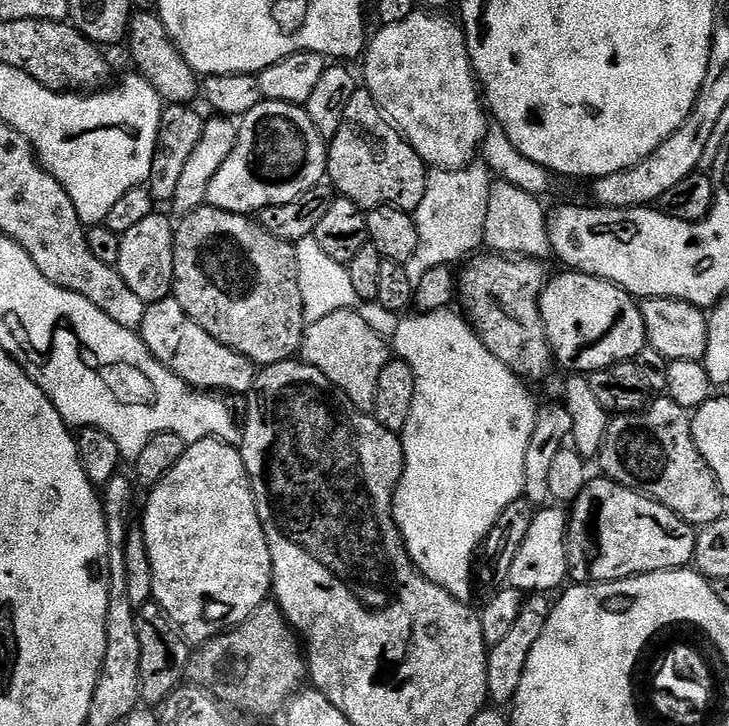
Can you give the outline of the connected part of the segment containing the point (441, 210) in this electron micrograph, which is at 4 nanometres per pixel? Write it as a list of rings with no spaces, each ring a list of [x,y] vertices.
[[[499,126],[489,127],[482,145],[482,160],[483,156],[489,169],[481,162],[473,162],[459,170],[432,168],[429,171],[426,194],[422,194],[422,202],[414,213],[420,245],[418,250],[414,250],[414,258],[410,258],[406,265],[413,286],[422,281],[428,270],[456,266],[459,260],[467,261],[481,251],[494,177],[539,198],[544,196],[543,192],[554,181],[553,173],[538,166],[538,162],[530,162],[530,158],[516,149],[514,142],[510,142],[504,129]]]

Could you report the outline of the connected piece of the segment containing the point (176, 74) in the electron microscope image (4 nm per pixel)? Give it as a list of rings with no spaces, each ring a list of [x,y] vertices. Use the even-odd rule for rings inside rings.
[[[152,10],[133,11],[132,20],[128,24],[126,49],[136,63],[135,71],[144,76],[154,86],[160,99],[168,104],[192,104],[201,91],[202,84],[198,74],[182,58],[176,48],[176,43],[168,37],[166,26],[161,22],[159,15]]]

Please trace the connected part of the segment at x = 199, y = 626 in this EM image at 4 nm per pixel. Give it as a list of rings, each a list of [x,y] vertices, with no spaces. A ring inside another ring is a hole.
[[[214,439],[199,440],[187,445],[182,458],[178,458],[178,466],[174,466],[174,470],[170,470],[170,474],[166,474],[166,478],[162,478],[162,482],[154,485],[147,496],[148,509],[144,512],[142,539],[146,542],[146,550],[150,558],[150,570],[154,574],[152,600],[163,610],[165,616],[176,627],[176,631],[188,641],[189,645],[199,646],[208,640],[213,640],[215,636],[220,635],[222,630],[236,627],[250,614],[254,614],[254,610],[258,610],[258,606],[262,606],[269,599],[272,591],[272,555],[270,554],[268,538],[264,533],[264,527],[256,509],[256,496],[252,492],[252,483],[237,445]]]

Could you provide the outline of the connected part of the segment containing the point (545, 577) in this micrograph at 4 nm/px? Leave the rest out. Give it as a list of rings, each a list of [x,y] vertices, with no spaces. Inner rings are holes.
[[[544,506],[535,513],[522,546],[518,546],[518,554],[514,554],[514,562],[510,562],[510,570],[506,577],[511,587],[525,594],[552,594],[568,575],[568,521],[569,513],[560,506]]]

